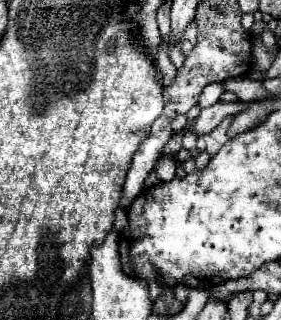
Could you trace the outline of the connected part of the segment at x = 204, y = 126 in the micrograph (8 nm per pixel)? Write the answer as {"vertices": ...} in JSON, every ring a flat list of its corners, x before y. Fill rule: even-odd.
{"vertices":[[218,101,216,105,208,107,208,109,202,109,200,117,194,121,194,129,198,135,202,133,208,133,212,131,222,119,226,119,228,115,238,115,242,113,244,109,248,109,250,103,244,103,244,101,234,101,234,103,224,103,224,101]]}

